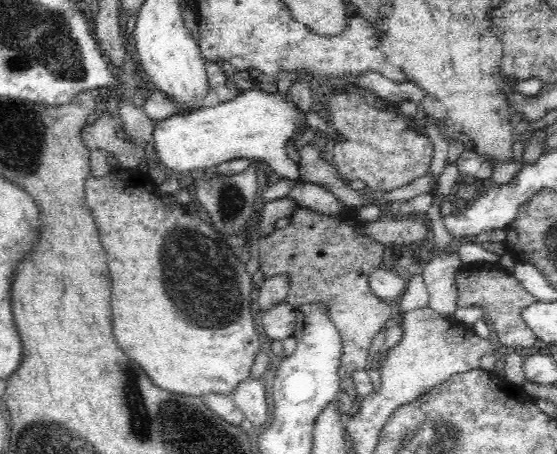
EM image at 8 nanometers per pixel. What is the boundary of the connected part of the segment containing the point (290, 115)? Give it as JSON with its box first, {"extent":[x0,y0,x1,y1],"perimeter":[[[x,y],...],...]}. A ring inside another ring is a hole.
{"extent":[152,89,306,180],"perimeter":[[[246,89],[234,101],[174,114],[155,122],[152,143],[160,168],[172,176],[210,170],[231,159],[248,158],[262,159],[281,177],[298,180],[298,166],[288,158],[284,147],[292,135],[298,135],[295,132],[300,121],[305,125],[306,115],[278,93],[272,95],[258,89]]]}

